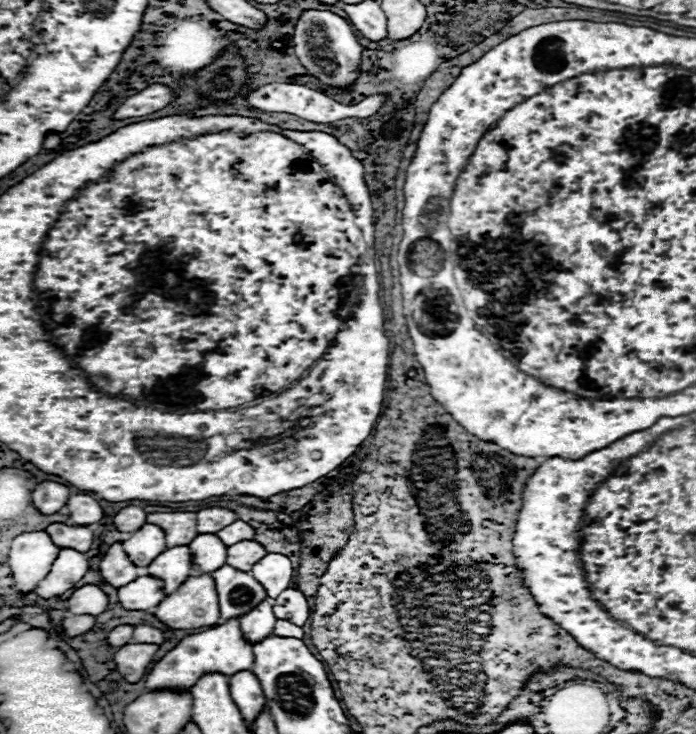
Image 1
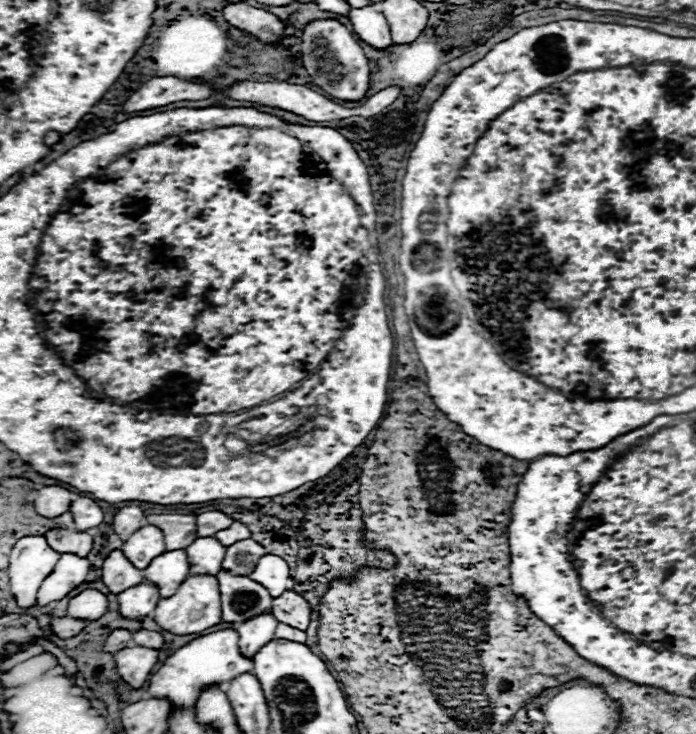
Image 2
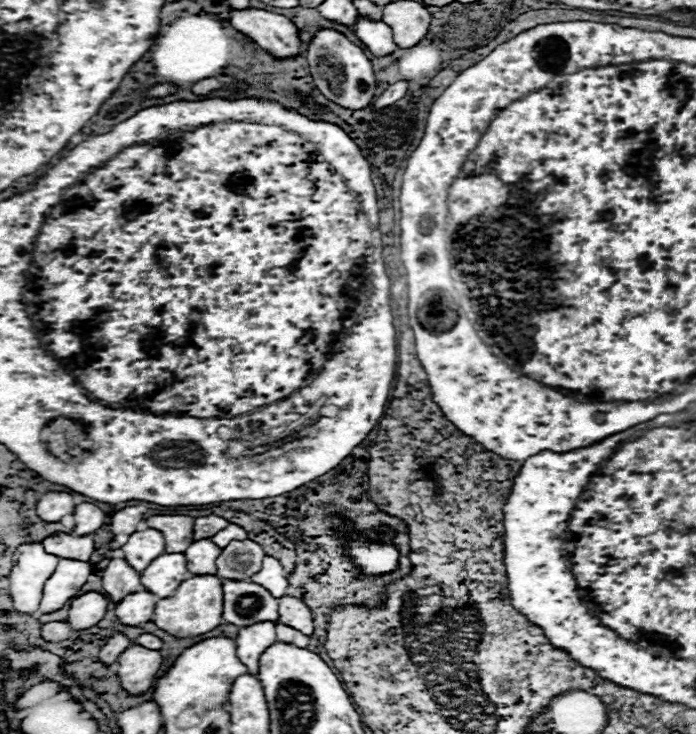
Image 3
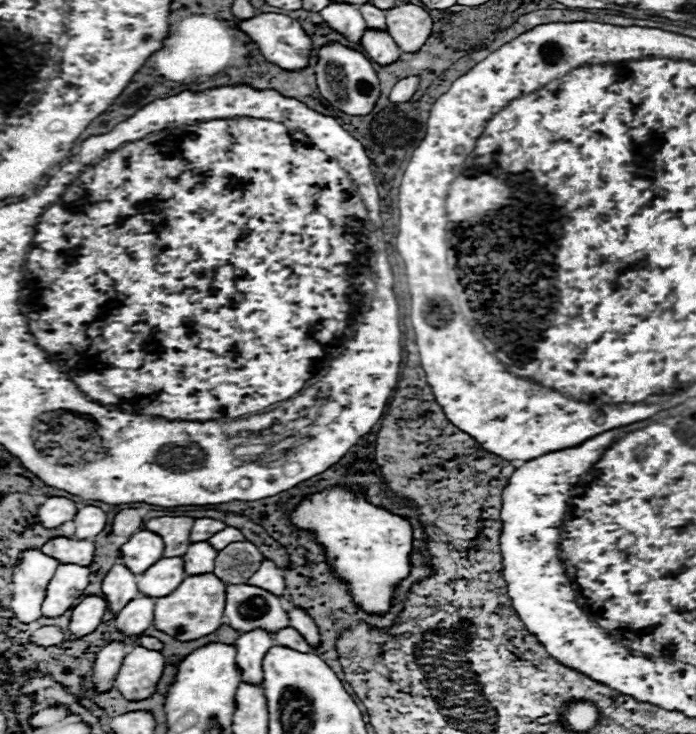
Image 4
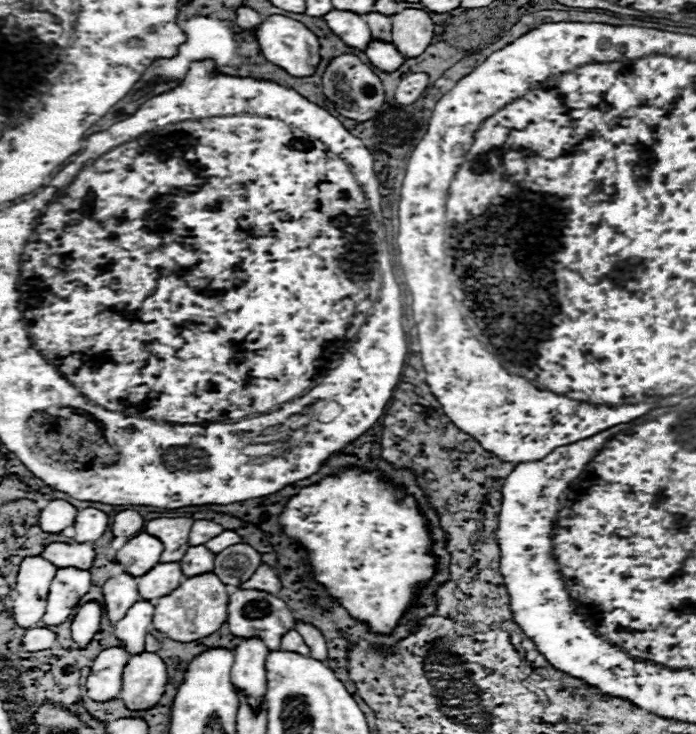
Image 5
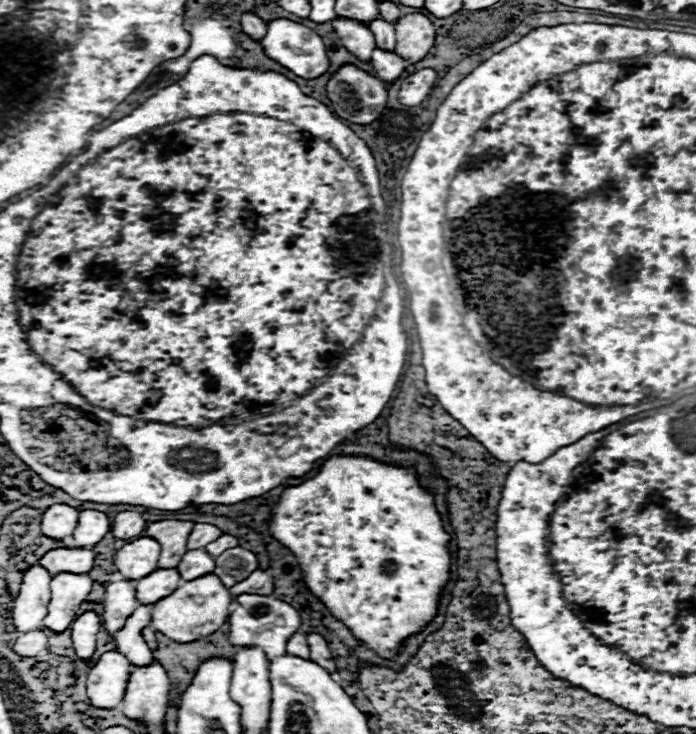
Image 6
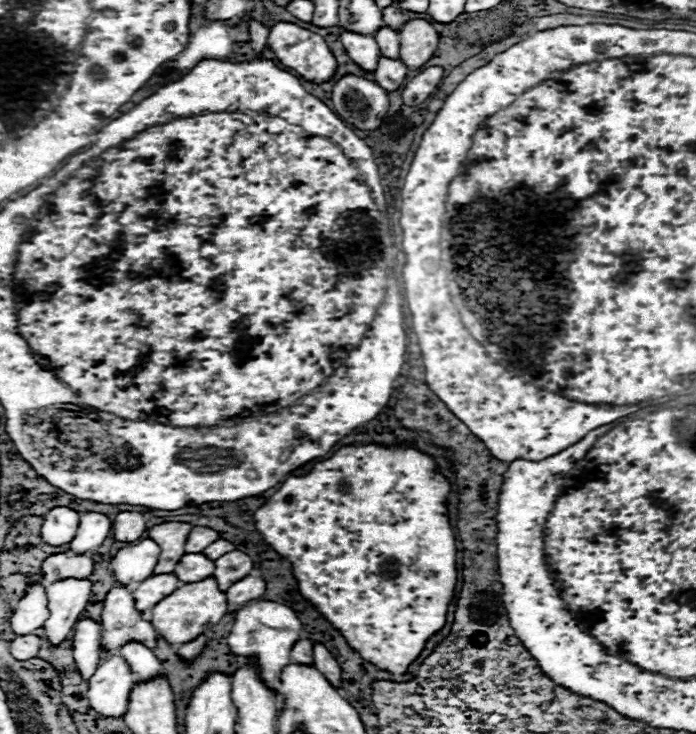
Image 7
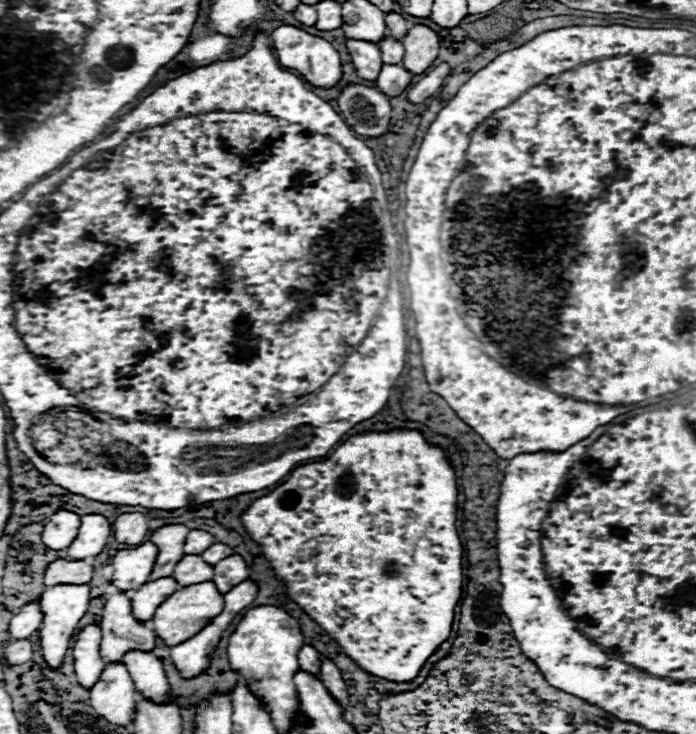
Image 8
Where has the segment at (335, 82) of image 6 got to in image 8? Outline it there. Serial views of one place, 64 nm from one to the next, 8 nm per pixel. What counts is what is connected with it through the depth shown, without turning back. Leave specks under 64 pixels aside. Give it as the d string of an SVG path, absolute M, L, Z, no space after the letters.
M346 86L338 98L340 112L356 134L380 138L390 132L388 96L368 86Z

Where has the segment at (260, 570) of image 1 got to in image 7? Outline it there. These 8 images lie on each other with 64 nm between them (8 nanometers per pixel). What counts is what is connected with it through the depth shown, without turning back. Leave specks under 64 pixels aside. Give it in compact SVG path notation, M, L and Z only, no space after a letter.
M258 574L246 576L246 578L242 578L240 582L232 584L232 586L226 590L228 614L230 614L230 612L236 612L234 608L246 606L250 600L260 598L260 596L264 594L264 590L266 590L266 584L264 584L264 580L262 580Z

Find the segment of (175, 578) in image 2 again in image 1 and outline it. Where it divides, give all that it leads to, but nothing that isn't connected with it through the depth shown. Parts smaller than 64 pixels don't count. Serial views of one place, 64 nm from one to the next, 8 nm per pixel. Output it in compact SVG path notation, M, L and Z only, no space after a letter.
M188 546L166 548L148 566L148 576L164 582L164 594L170 596L192 574L192 558Z

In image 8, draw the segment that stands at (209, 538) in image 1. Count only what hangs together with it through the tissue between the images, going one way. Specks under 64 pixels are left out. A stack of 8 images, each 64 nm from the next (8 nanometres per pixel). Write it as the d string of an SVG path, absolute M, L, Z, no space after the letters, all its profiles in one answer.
M184 556L174 570L174 580L180 586L192 586L192 584L208 582L212 574L214 574L214 568L206 564L200 556Z

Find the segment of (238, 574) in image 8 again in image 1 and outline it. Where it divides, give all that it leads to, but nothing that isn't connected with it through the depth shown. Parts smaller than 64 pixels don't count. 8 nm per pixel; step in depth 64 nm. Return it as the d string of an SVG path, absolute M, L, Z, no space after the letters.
M242 540L234 546L228 546L226 564L234 566L236 570L250 572L250 568L254 566L254 562L258 562L258 558L262 558L262 554L266 554L262 544L258 544L254 540Z

